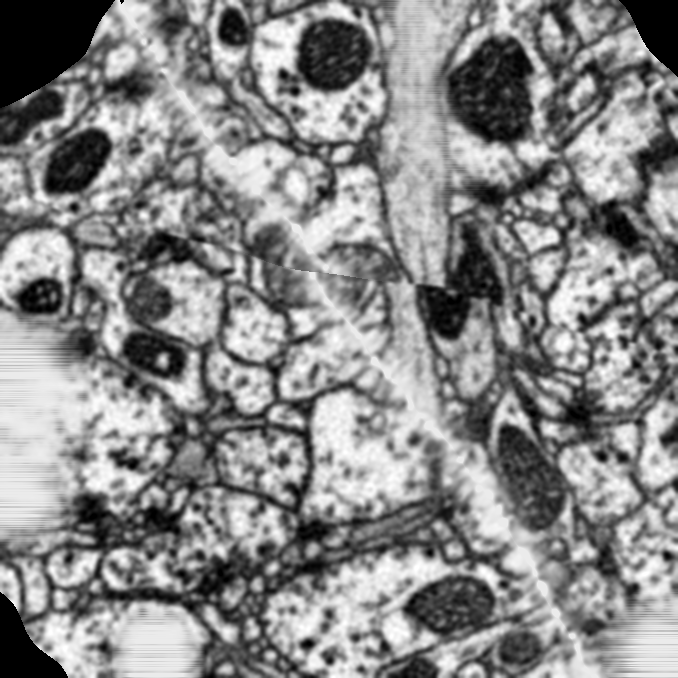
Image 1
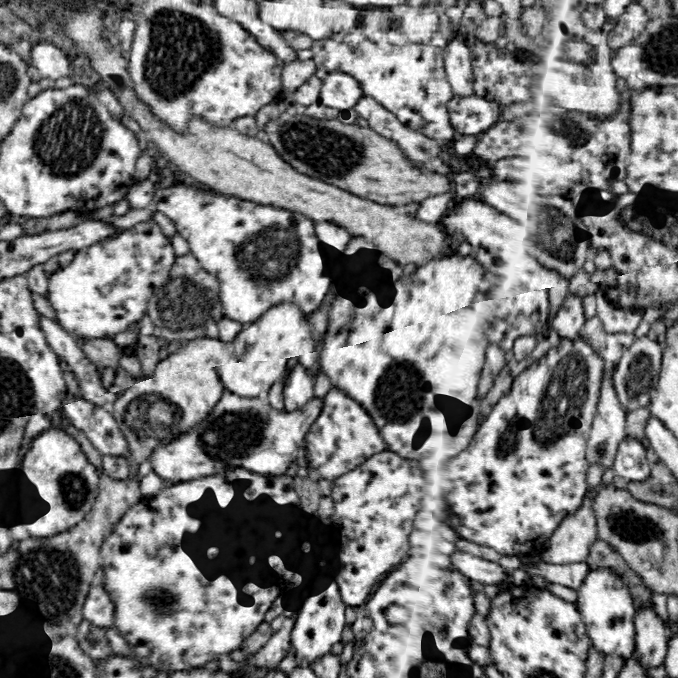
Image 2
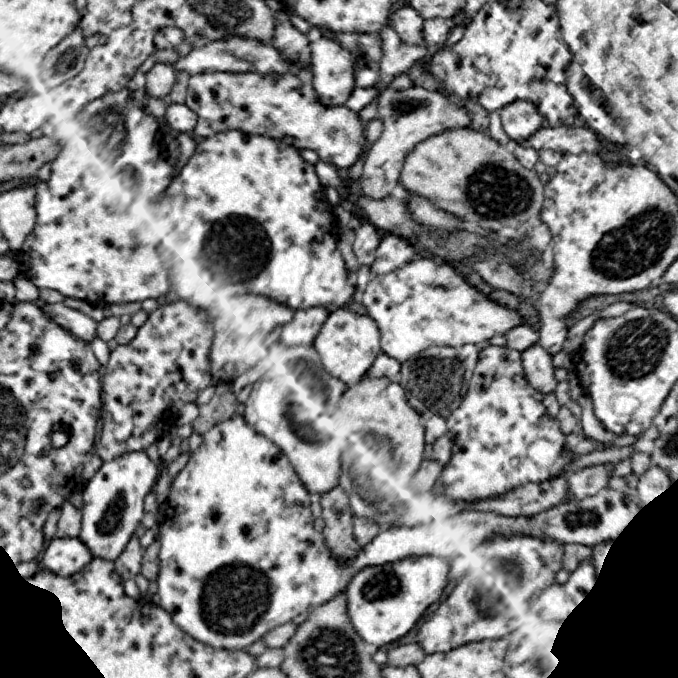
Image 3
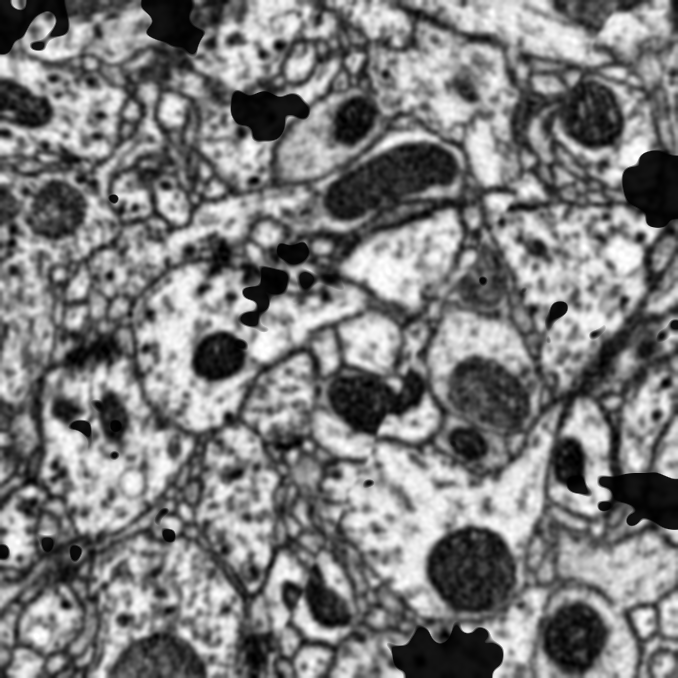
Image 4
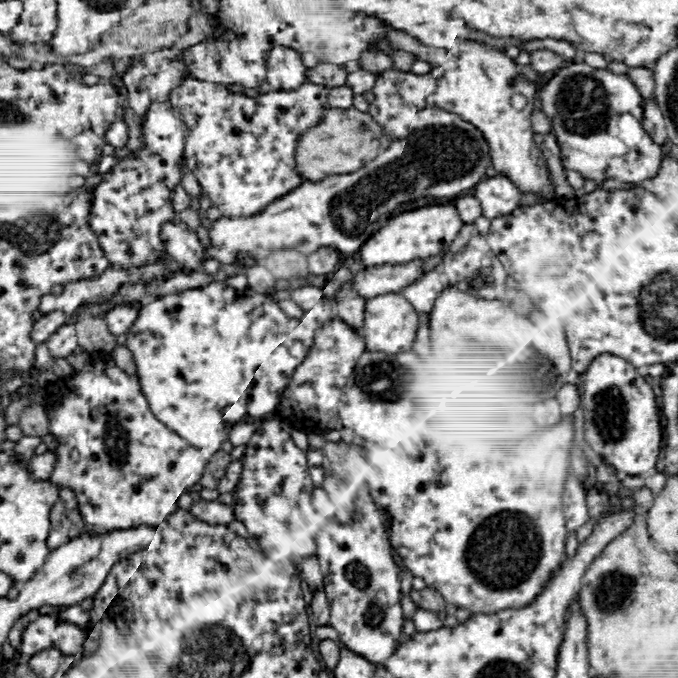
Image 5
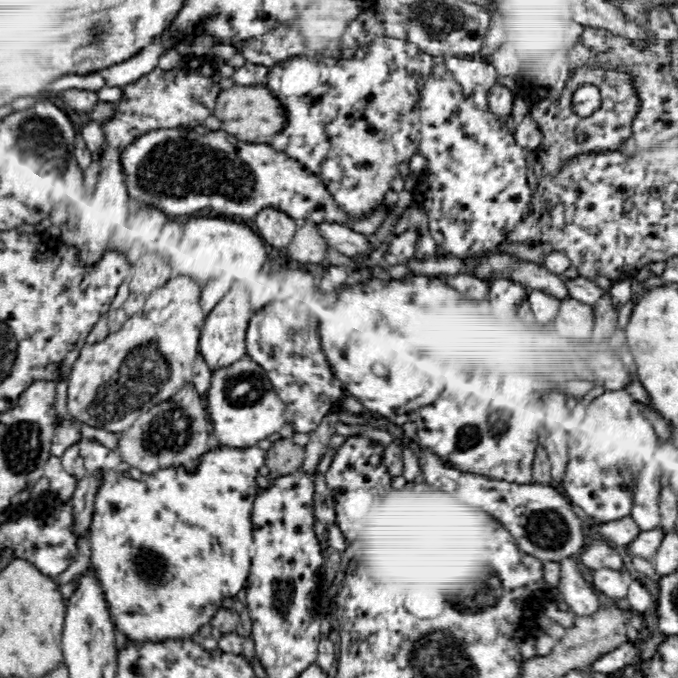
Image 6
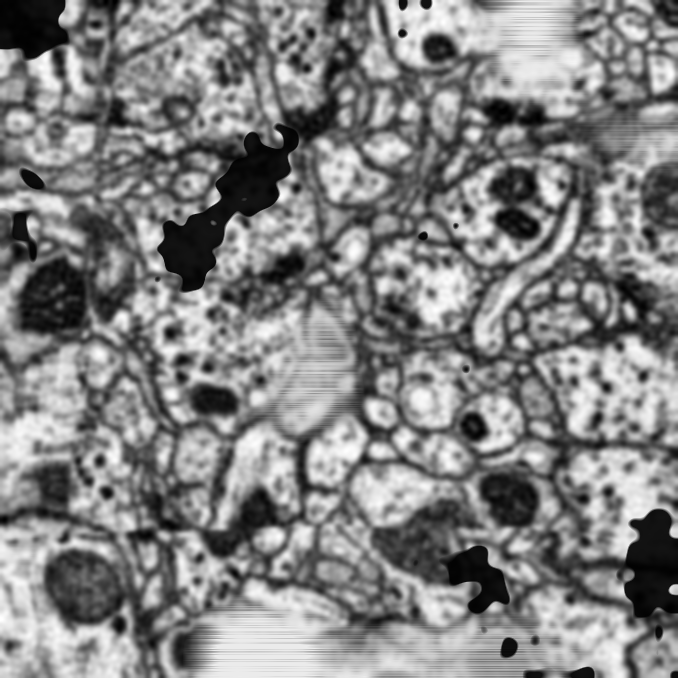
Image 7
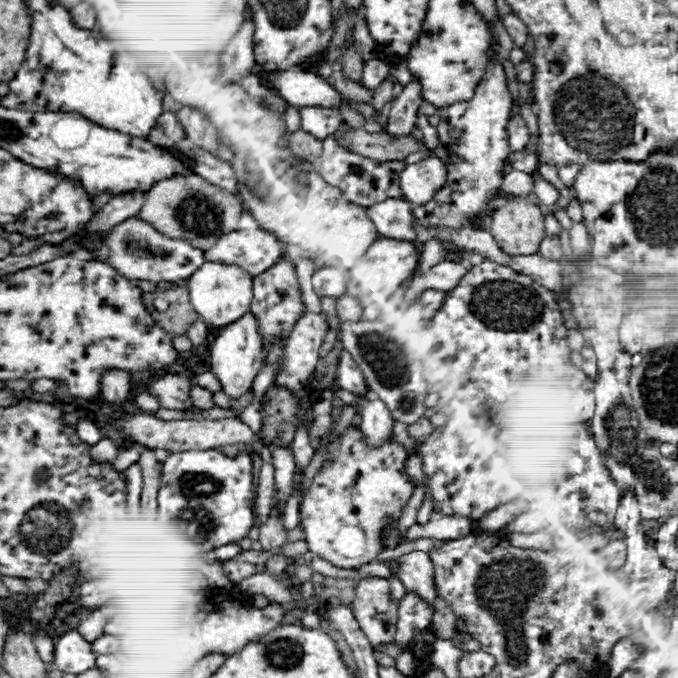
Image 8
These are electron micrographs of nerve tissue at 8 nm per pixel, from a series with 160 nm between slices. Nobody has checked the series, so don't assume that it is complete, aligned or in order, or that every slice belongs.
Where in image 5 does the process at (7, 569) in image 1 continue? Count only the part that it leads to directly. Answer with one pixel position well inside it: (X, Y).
(353, 673)

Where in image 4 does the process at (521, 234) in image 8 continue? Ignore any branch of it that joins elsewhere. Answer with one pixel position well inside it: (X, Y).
(338, 127)

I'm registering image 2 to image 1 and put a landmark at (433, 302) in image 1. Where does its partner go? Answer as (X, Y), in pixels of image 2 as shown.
(359, 181)

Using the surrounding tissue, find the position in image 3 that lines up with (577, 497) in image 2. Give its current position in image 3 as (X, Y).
(40, 181)

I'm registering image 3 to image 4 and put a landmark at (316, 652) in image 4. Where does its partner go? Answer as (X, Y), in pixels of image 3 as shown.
(72, 551)

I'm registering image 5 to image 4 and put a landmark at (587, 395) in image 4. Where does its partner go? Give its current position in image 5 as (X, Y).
(615, 360)

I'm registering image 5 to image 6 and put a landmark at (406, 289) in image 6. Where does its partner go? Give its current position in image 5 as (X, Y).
(208, 309)

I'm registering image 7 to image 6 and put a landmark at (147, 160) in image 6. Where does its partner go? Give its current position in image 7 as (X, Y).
(208, 544)

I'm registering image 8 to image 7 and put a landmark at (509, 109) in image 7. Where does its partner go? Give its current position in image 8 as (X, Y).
(218, 602)

